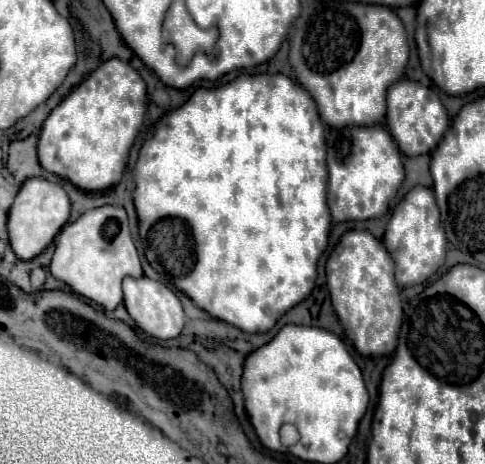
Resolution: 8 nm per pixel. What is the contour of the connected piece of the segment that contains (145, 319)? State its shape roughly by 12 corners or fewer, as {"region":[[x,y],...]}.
{"region":[[149,277],[123,279],[137,327],[173,339],[185,325],[177,295]]}

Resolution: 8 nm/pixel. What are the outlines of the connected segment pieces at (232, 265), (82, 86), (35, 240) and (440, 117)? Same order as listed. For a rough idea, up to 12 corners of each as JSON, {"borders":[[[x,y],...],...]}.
{"borders":[[[287,75],[199,89],[135,165],[149,265],[267,333],[329,239]],[[117,57],[45,119],[39,161],[83,191],[123,177],[147,87]],[[27,179],[9,211],[9,241],[29,261],[69,221],[65,189]],[[417,81],[387,91],[387,129],[407,157],[431,153],[449,125]]]}

